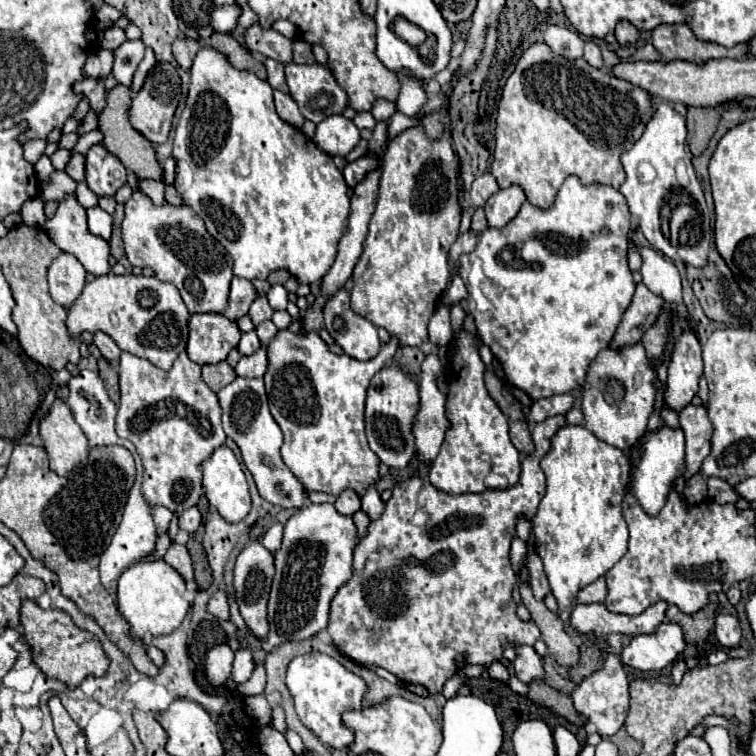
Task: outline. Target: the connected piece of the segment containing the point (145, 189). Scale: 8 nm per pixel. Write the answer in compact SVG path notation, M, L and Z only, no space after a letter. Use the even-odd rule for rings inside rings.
M138 178L138 190L142 190L142 194L148 196L156 206L166 204L166 200L164 200L164 182L162 180Z

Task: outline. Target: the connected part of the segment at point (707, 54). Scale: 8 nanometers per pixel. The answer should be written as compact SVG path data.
M662 24L652 30L652 40L664 60L678 58L702 64L712 58L742 58L748 54L746 44L724 48L714 42L698 40L688 24Z

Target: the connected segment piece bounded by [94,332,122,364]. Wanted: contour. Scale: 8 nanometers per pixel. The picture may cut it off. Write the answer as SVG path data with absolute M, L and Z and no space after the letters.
M96 332L96 334L94 334L94 344L98 346L98 350L102 352L102 356L104 356L110 364L118 364L122 350L116 346L116 342L114 342L110 336L106 336L106 334L102 334L102 332Z

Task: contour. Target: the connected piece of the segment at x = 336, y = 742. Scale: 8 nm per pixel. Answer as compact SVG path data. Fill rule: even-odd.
M310 652L306 656L296 656L288 664L286 672L286 686L294 698L296 714L306 728L310 728L330 750L342 750L352 744L354 734L342 726L342 712L346 710L360 710L362 696L366 692L366 682L348 672L338 660L322 654Z

